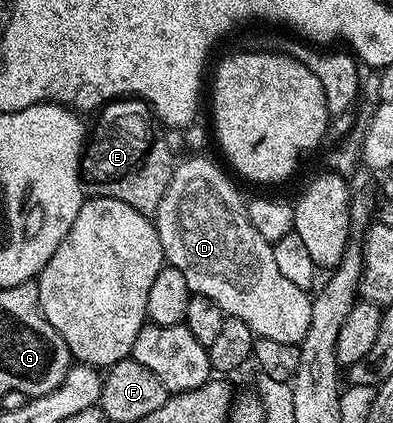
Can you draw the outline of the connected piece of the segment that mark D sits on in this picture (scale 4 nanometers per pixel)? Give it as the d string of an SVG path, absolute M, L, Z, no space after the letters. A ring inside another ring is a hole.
M192 154L187 158L189 160L184 160L181 164L179 161L173 167L170 186L166 186L166 194L162 194L162 202L158 202L154 213L156 233L158 234L160 245L164 251L165 261L171 267L177 268L182 272L182 278L186 278L186 286L188 287L189 293L210 298L210 302L217 304L224 311L225 316L242 318L242 322L246 322L246 326L250 326L250 330L256 336L274 338L274 342L286 342L287 344L295 344L298 346L302 342L302 338L306 338L306 330L310 330L312 296L305 289L294 286L294 282L289 282L288 279L282 278L282 270L278 270L278 265L274 262L272 244L266 238L262 238L262 234L258 234L258 230L254 230L254 226L250 226L245 197L240 197L239 190L232 185L233 177L227 171L224 173L214 161L207 160L204 154Z

